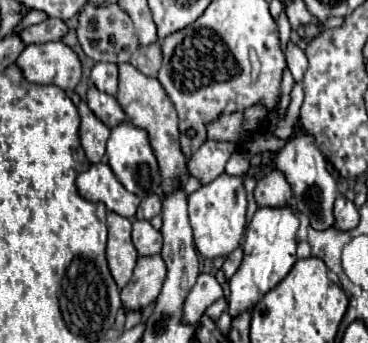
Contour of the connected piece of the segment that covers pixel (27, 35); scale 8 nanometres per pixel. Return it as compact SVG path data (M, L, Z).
M46 19L38 25L32 25L20 33L22 41L26 45L30 43L50 43L50 41L62 41L68 33L68 25L62 19Z

